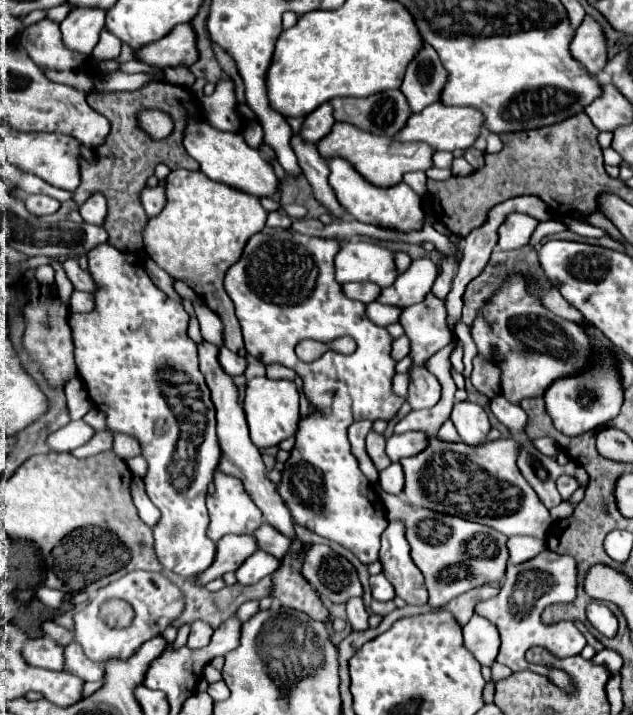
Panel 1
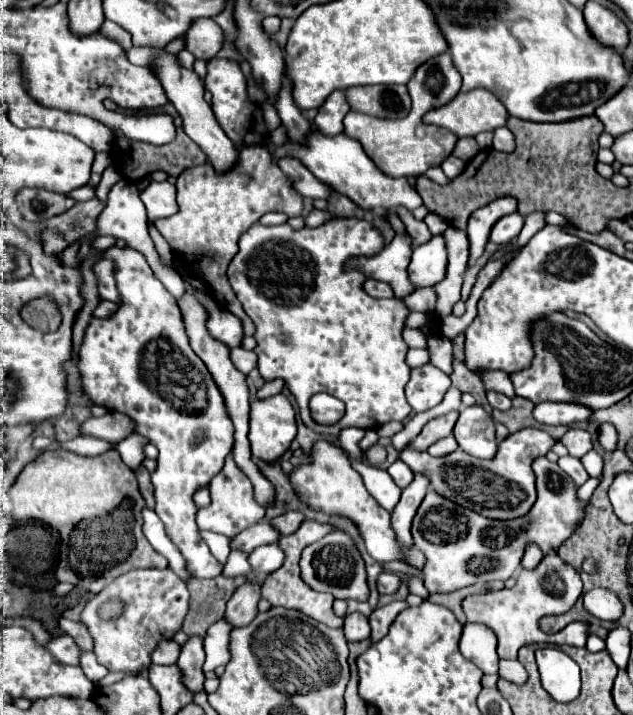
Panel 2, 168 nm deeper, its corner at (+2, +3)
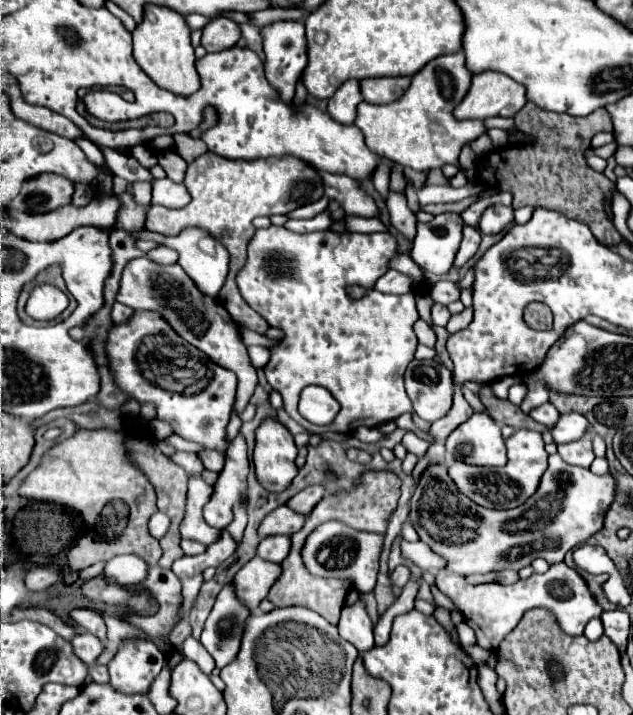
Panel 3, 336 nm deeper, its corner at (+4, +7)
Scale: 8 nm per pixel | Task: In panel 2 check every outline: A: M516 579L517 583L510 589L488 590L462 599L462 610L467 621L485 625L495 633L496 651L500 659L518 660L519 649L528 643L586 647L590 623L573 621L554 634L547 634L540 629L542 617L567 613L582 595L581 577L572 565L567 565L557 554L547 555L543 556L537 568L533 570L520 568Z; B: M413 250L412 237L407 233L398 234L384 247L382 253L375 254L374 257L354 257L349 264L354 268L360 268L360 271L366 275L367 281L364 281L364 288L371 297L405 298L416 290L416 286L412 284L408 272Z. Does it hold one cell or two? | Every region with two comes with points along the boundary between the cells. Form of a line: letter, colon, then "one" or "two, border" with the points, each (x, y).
A: one
B: two, border (367, 278), (375, 278), (386, 282), (391, 287), (394, 296)

